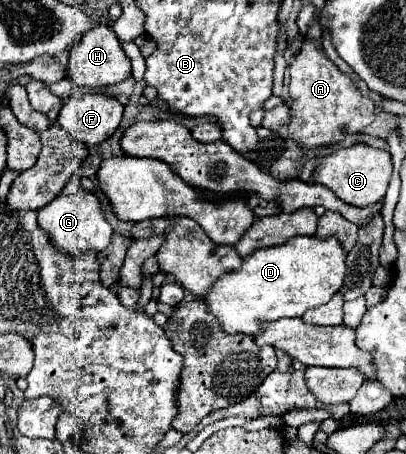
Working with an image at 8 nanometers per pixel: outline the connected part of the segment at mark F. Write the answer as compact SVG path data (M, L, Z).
M88 93L64 101L58 123L84 145L106 141L120 125L124 105L104 93Z

